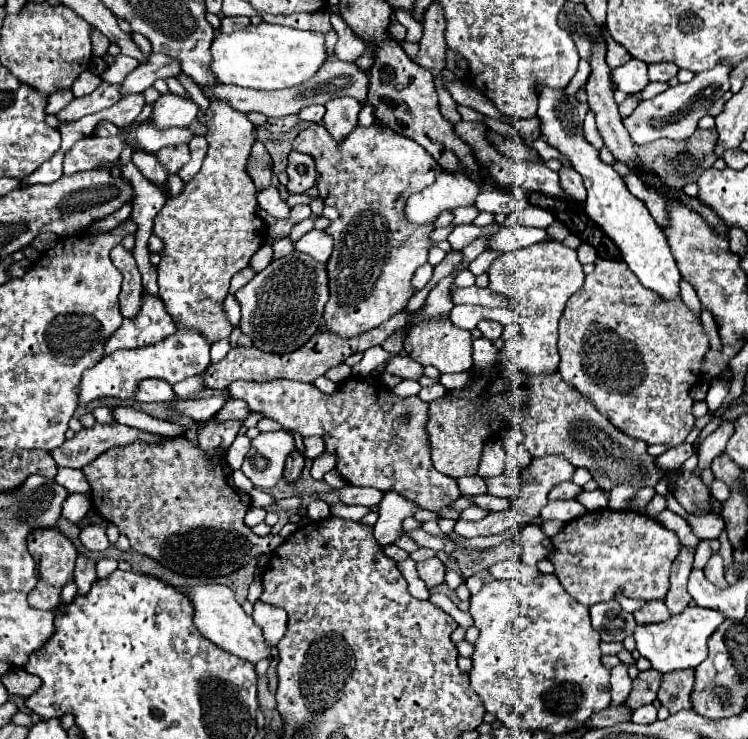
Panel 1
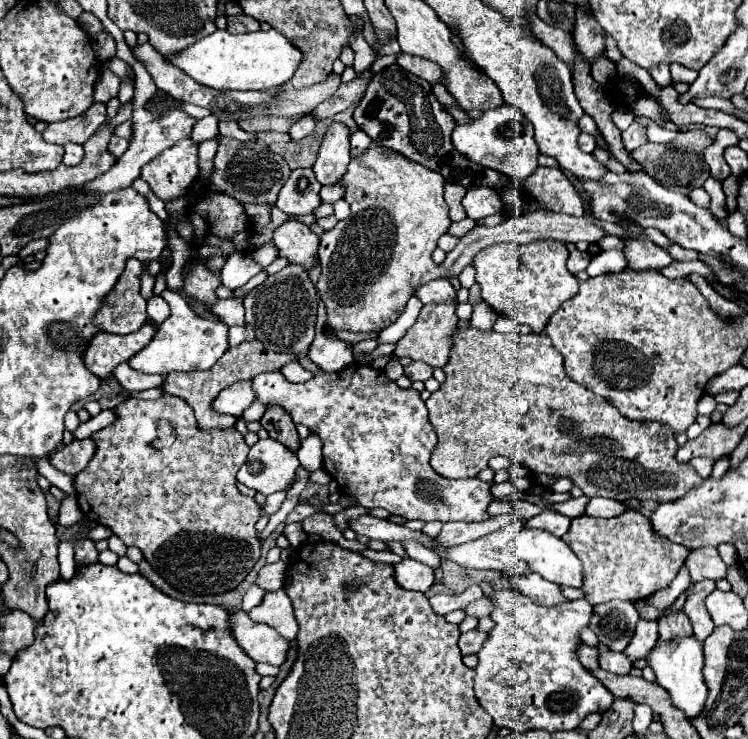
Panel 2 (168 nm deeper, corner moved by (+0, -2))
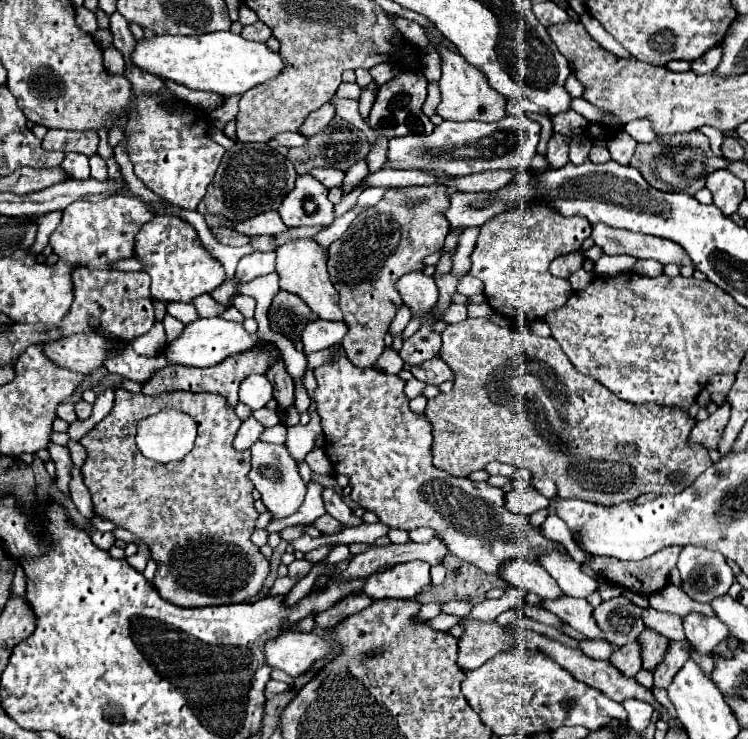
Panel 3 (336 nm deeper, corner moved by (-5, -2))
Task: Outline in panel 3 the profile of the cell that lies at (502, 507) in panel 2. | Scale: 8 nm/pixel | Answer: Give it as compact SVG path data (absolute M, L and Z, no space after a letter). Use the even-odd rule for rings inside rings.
M526 488L526 490L512 490L506 494L506 508L510 512L516 512L524 518L528 518L532 512L542 510L550 504L548 498L544 498L540 492Z

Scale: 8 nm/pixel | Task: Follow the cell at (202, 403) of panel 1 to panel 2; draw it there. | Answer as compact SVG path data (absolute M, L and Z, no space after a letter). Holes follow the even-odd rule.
M235 382L233 386L219 392L219 396L213 400L213 410L219 414L231 414L241 416L245 408L249 408L255 400L255 394L251 390L251 382Z

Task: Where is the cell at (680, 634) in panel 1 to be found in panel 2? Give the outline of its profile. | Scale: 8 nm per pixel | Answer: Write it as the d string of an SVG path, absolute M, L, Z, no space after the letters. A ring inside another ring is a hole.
M685 636L685 638L675 638L667 642L655 644L651 652L645 656L647 664L653 668L657 682L671 694L673 704L685 712L687 718L697 716L703 710L705 698L707 698L707 686L703 680L703 644L695 640L695 636Z

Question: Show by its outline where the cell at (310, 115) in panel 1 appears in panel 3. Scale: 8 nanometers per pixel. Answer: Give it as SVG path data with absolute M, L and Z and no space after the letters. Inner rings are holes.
M284 132L284 134L280 134L280 136L274 136L274 140L276 140L280 146L294 148L294 146L302 146L302 144L306 144L308 138L304 138L304 136L298 134L298 132Z

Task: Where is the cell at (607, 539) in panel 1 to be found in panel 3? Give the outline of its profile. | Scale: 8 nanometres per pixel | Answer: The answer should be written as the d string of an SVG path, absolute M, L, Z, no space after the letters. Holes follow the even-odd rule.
M680 546L662 548L660 552L640 562L622 562L622 560L592 556L592 562L586 562L586 566L596 570L606 582L650 596L668 584L668 572L676 566L680 550L682 550Z

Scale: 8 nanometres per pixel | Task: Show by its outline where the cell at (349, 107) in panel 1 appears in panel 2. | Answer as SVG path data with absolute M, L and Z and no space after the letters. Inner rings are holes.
M333 122L327 128L317 154L317 162L313 166L313 172L321 184L335 184L339 176L345 174L351 160L349 136L349 128L343 122Z

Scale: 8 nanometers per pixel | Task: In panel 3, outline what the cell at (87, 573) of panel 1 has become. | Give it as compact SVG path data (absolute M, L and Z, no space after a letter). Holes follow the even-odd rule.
M92 532L92 542L100 548L100 550L110 550L116 542L112 532Z

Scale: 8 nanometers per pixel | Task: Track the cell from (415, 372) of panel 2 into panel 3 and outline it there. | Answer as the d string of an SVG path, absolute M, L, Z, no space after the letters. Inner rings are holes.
M432 358L418 366L412 366L410 372L414 374L416 380L420 380L424 384L434 384L434 386L438 386L446 380L454 380L454 372L446 366L446 362L442 358Z

